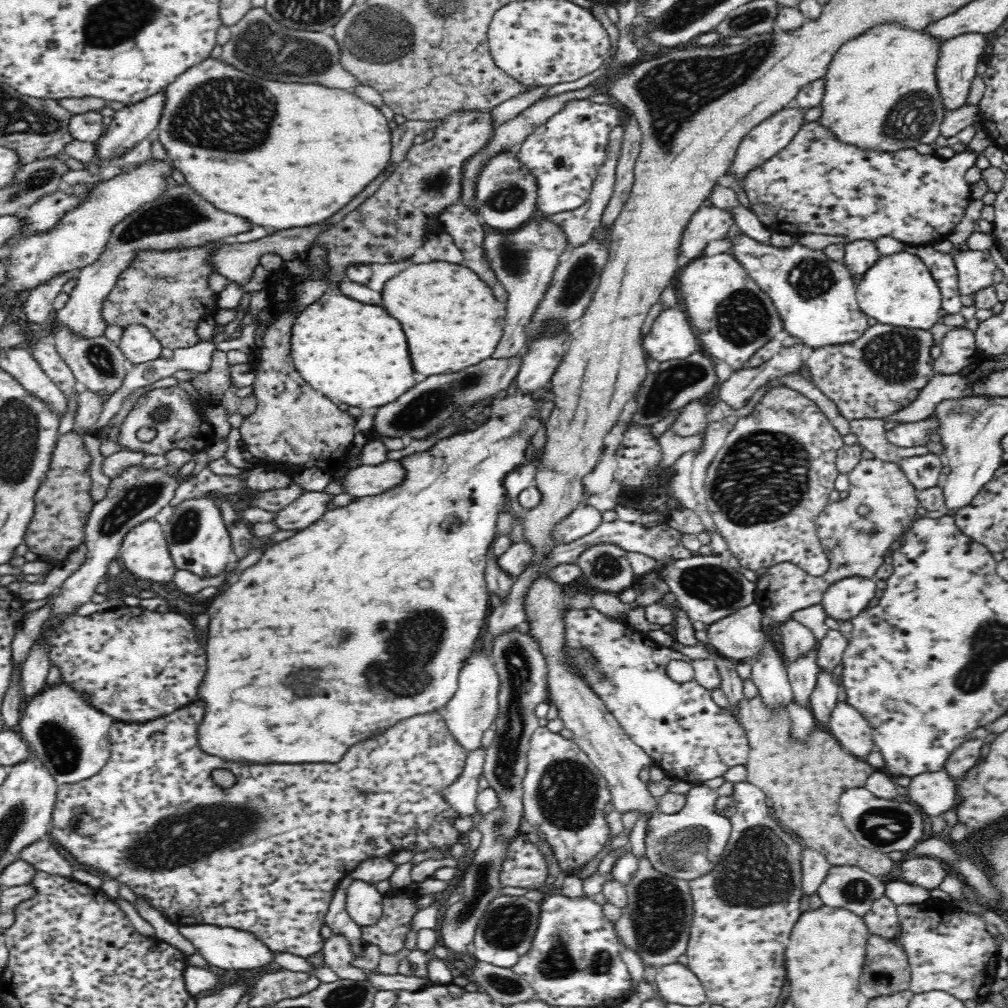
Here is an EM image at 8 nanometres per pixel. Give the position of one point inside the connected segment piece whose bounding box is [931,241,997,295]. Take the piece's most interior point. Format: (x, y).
(975, 268)

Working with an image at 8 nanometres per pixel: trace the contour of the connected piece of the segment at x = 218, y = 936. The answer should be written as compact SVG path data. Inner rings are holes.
M183 926L177 927L182 936L186 936L193 946L200 948L202 956L211 965L224 970L246 970L260 968L273 961L274 953L264 942L250 932L244 930L221 928L216 926Z

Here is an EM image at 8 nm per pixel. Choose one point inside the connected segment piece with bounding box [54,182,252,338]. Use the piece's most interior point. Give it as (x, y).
(177, 219)

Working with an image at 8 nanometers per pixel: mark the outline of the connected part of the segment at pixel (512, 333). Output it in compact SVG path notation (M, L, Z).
M537 213L519 229L486 233L483 247L485 258L507 292L503 335L490 357L505 359L520 356L528 342L527 326L551 284L555 268L568 251L566 235L558 225L548 221L544 214Z

